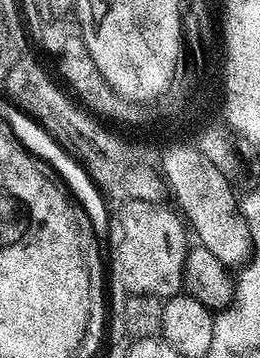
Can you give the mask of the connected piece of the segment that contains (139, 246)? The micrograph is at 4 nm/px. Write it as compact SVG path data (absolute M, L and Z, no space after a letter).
M126 201L118 208L121 209L118 213L112 214L107 236L109 265L113 268L114 279L126 289L126 294L146 293L168 299L182 292L191 237L186 222L167 206L156 201Z

